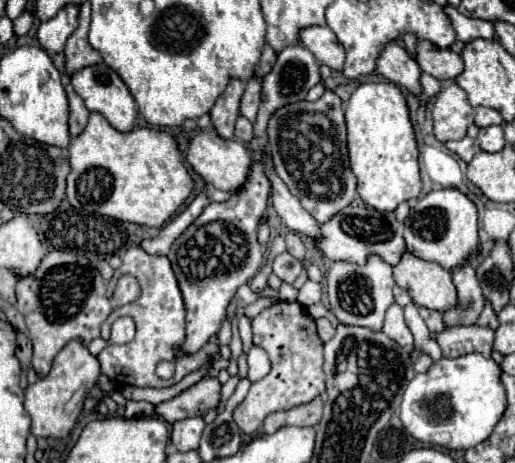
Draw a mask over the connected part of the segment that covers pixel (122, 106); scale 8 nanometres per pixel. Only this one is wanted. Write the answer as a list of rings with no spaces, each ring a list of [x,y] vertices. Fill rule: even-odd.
[[[104,63],[84,67],[84,69],[72,73],[72,85],[74,85],[74,91],[86,101],[88,111],[102,113],[110,121],[110,125],[118,131],[134,129],[134,125],[136,125],[136,103],[128,91],[128,87],[122,83],[122,79],[118,77],[118,73],[114,69],[110,69]]]

